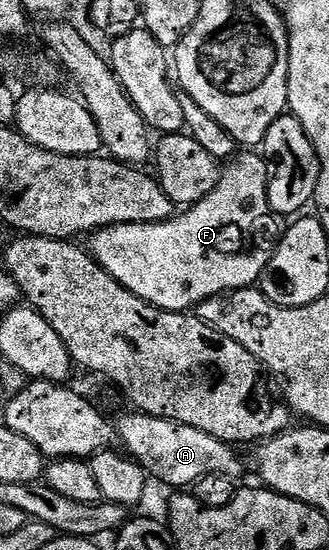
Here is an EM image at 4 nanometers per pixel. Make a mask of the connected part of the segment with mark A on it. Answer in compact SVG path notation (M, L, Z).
M122 415L116 419L116 435L123 443L125 454L145 469L147 476L159 479L174 487L170 489L193 488L200 477L228 475L238 477L242 471L242 459L229 443L204 433L204 429L192 429L192 425L177 423L171 419L161 419L155 415Z

